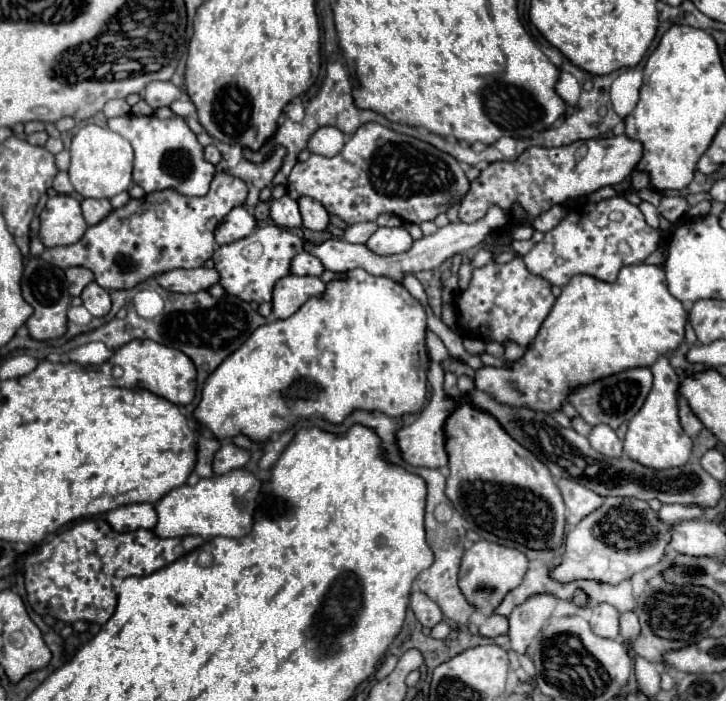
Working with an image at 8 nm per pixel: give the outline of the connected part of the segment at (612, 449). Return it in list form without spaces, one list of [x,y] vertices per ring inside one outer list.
[[[605,424],[593,426],[593,430],[589,434],[589,444],[593,450],[597,450],[609,458],[619,458],[623,454],[623,442],[617,438],[615,430]]]

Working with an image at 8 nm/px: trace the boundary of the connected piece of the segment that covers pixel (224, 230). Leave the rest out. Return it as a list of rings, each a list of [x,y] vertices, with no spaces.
[[[245,206],[233,208],[215,230],[217,244],[229,244],[249,236],[255,230],[255,218]]]

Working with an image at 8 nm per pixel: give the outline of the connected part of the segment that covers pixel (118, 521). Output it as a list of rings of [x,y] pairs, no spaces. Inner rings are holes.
[[[153,504],[119,506],[117,510],[107,512],[105,520],[117,532],[129,532],[129,530],[137,530],[137,528],[151,530],[157,524],[157,516],[155,516],[155,510],[153,510]]]

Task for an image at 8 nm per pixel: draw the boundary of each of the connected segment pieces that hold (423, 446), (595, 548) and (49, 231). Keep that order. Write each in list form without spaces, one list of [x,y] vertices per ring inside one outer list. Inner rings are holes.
[[[431,362],[427,378],[433,386],[433,398],[411,426],[403,426],[397,432],[397,440],[399,440],[403,460],[407,464],[427,466],[427,468],[441,468],[441,466],[447,466],[447,462],[449,462],[447,450],[445,450],[445,420],[449,418],[449,414],[453,414],[453,410],[457,410],[457,398],[449,396],[443,390],[443,368],[441,368],[439,362]]]
[[[605,498],[603,506],[583,518],[565,534],[563,562],[551,572],[559,582],[593,578],[607,584],[619,584],[633,574],[659,564],[669,544],[669,526],[659,522],[647,502],[637,498]]]
[[[53,196],[41,212],[41,240],[47,248],[69,246],[83,238],[87,224],[81,214],[81,204],[73,196]]]

